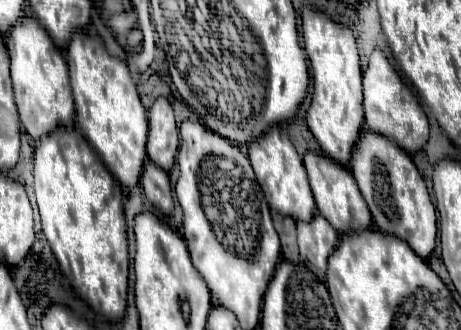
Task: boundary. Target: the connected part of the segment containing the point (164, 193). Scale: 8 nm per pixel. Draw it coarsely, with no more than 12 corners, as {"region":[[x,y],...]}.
{"region":[[146,160],[140,182],[164,214],[174,208],[168,174]]}

